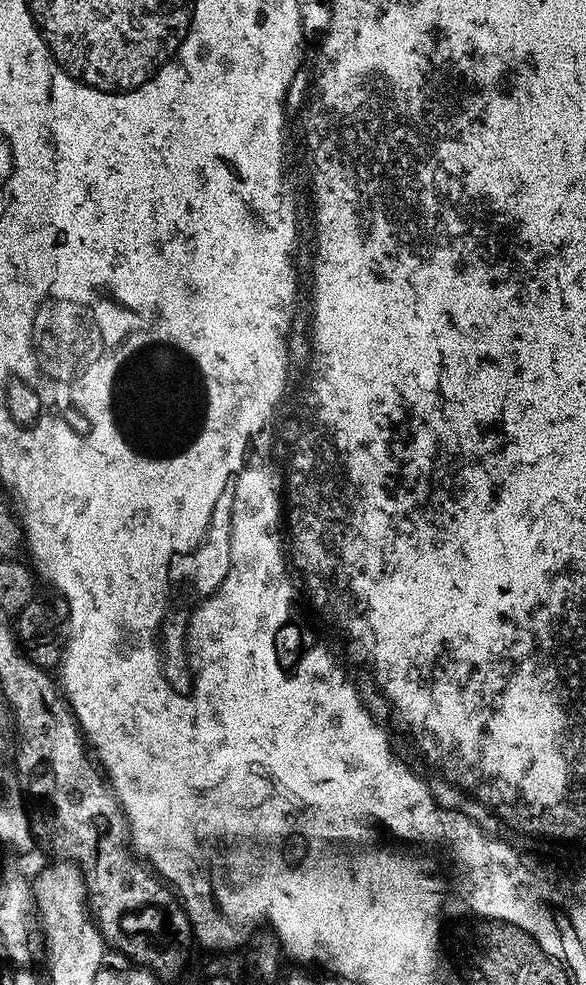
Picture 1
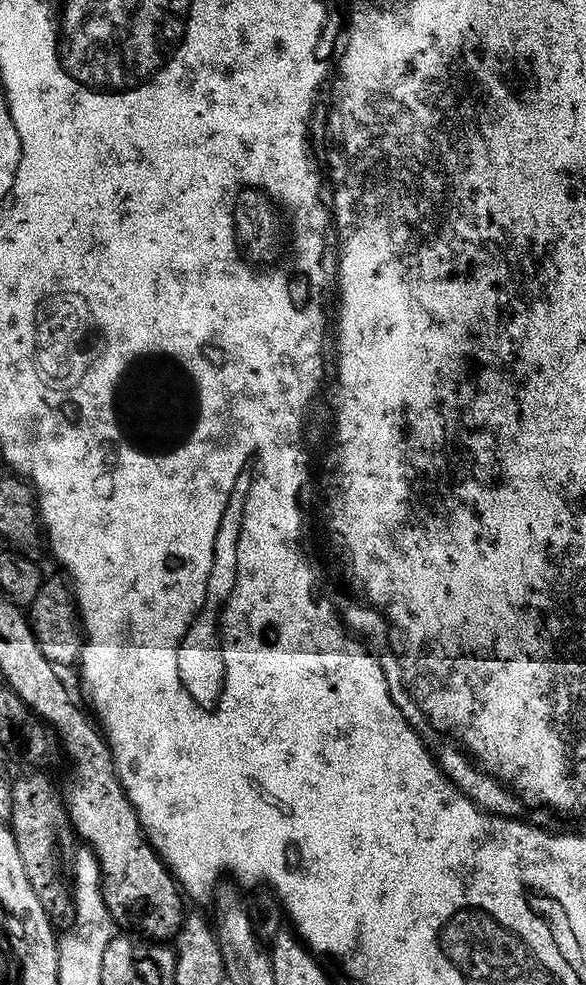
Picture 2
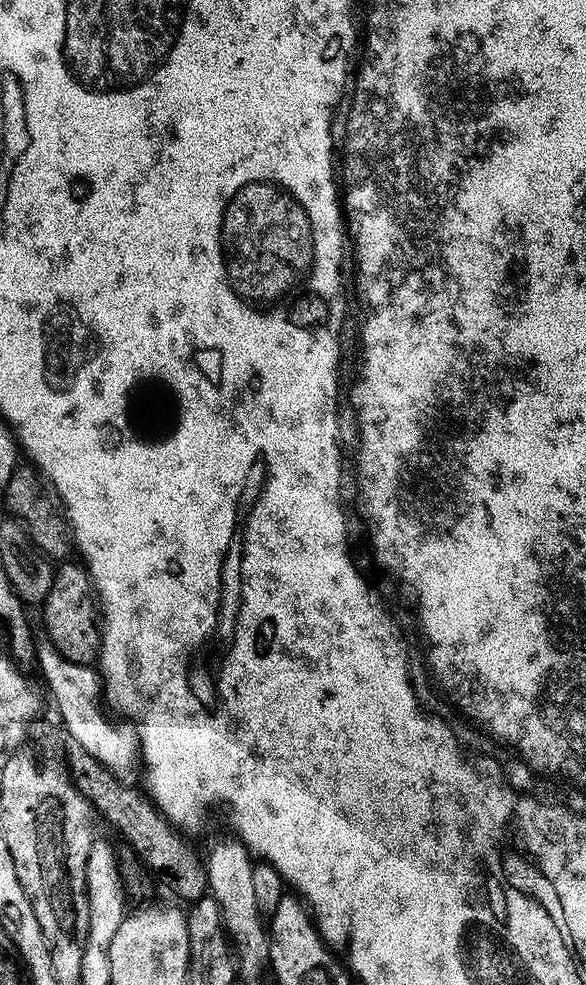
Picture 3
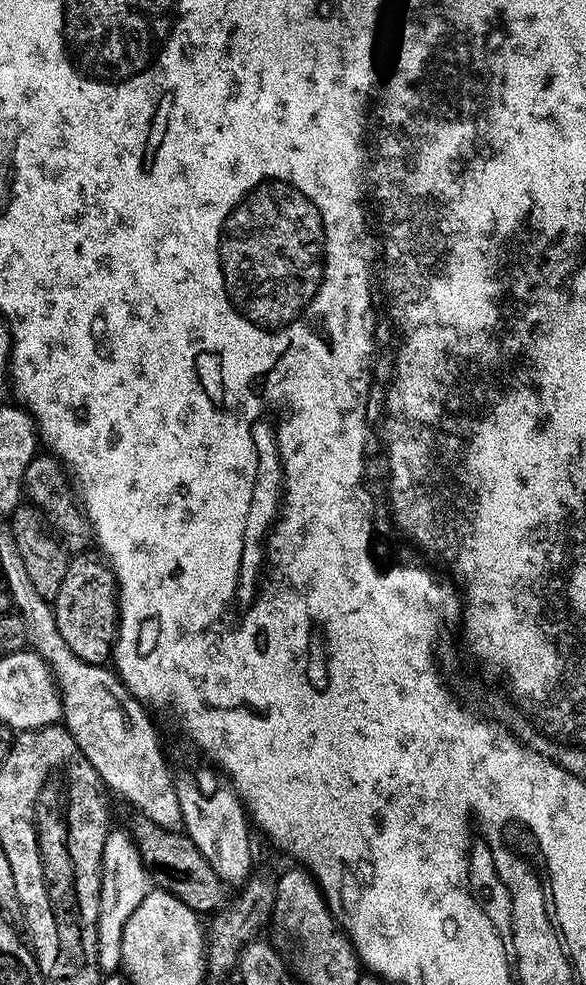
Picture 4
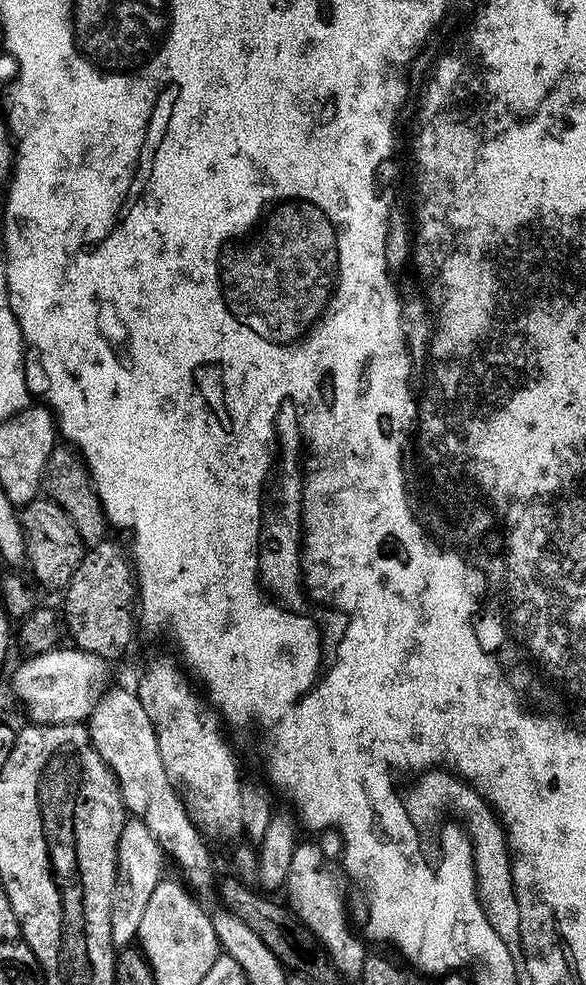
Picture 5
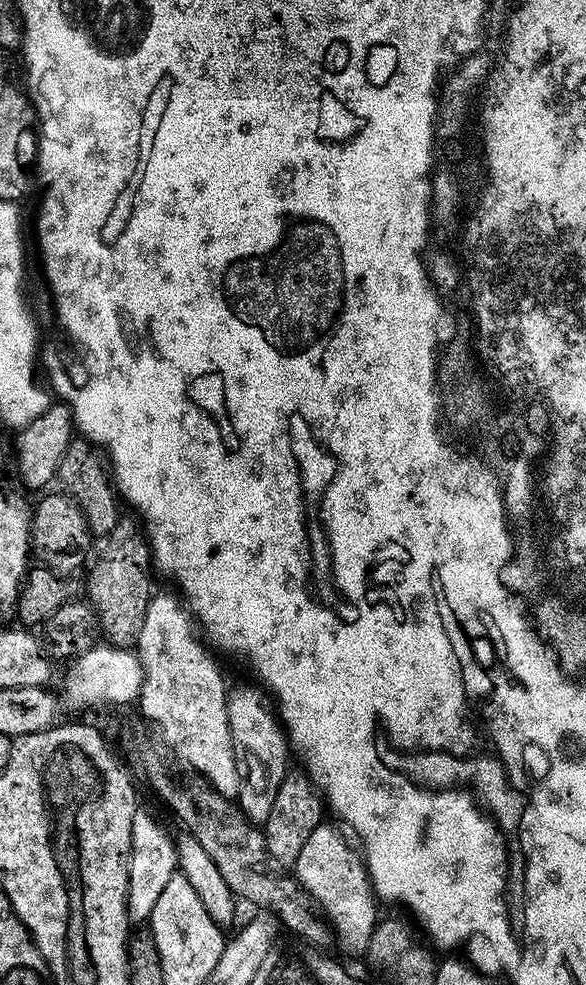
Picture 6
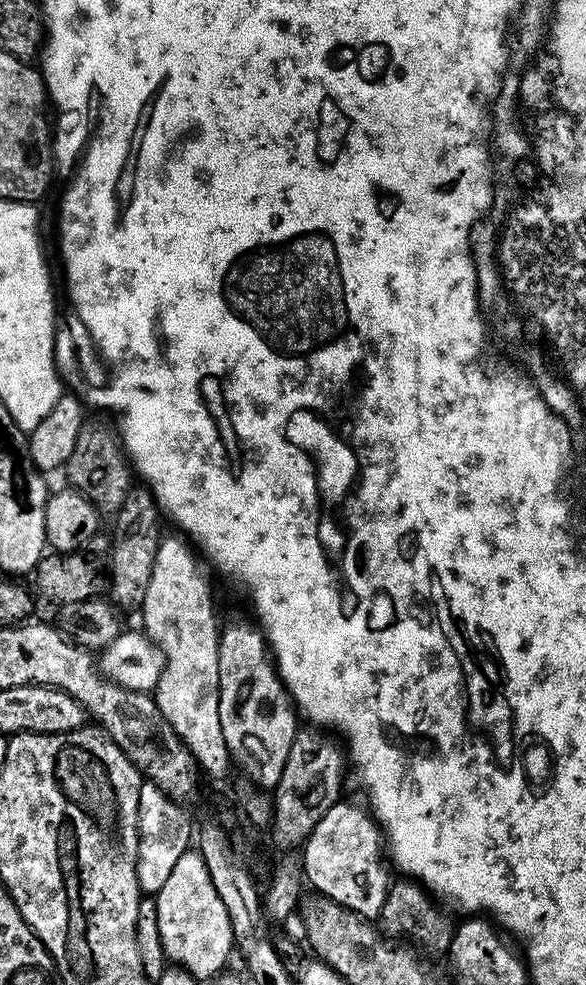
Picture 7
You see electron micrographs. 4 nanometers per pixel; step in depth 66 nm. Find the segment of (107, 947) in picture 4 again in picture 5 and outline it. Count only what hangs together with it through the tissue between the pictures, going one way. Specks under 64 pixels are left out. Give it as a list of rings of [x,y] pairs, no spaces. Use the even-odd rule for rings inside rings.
[[[125,819],[120,835],[120,845],[116,851],[118,879],[116,894],[112,902],[112,943],[117,949],[127,948],[136,940],[146,902],[154,894],[154,886],[165,875],[164,862],[166,855],[160,848],[150,830],[139,819]]]

